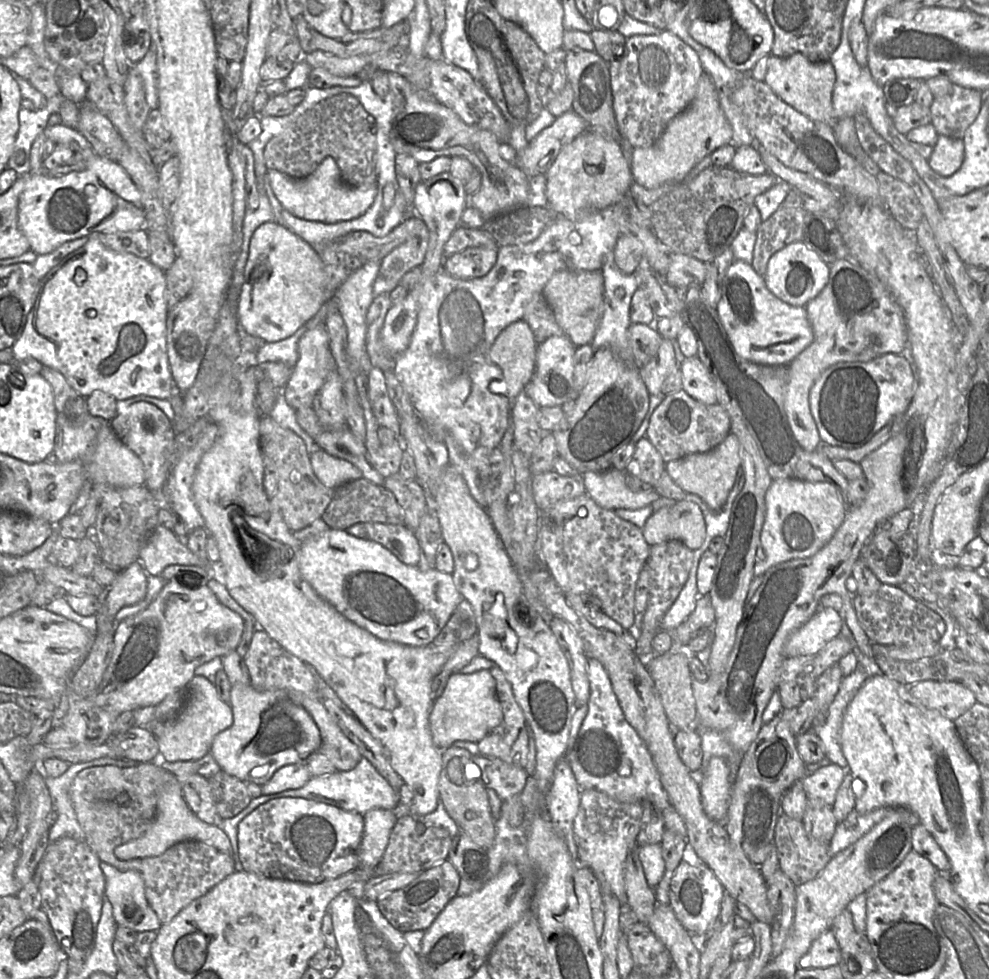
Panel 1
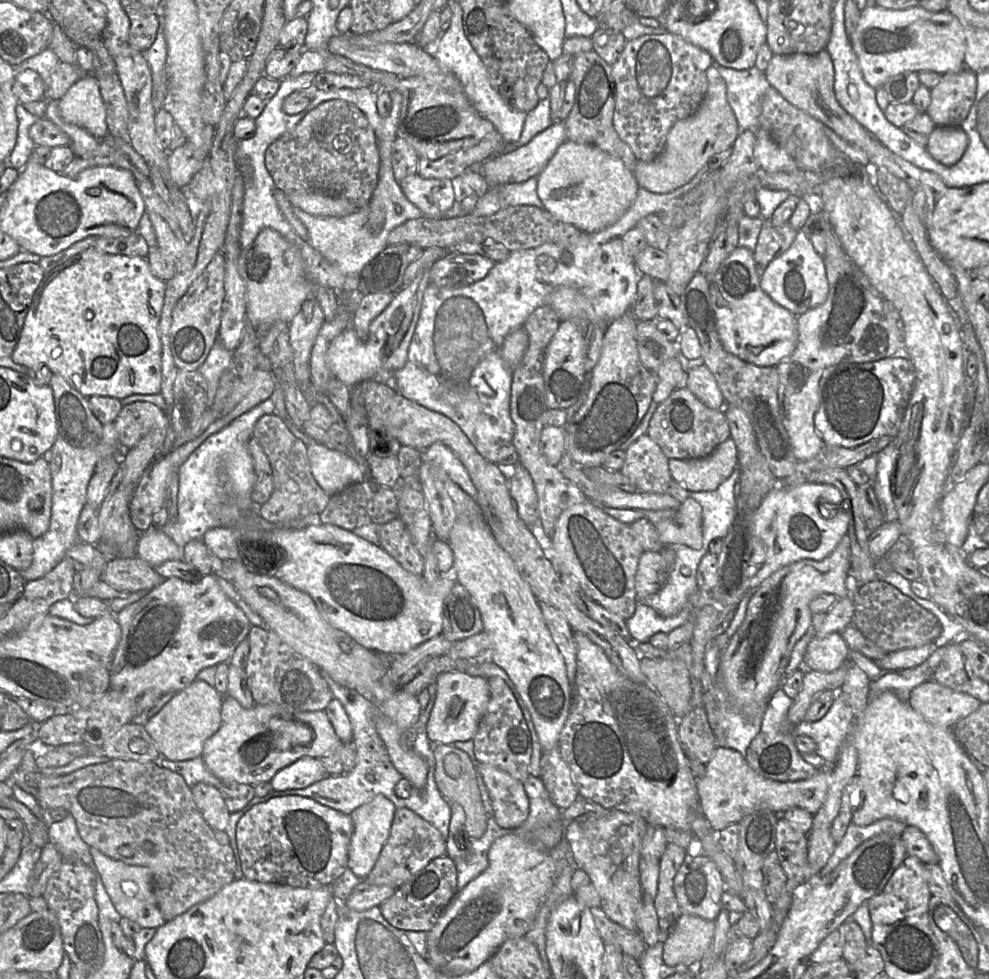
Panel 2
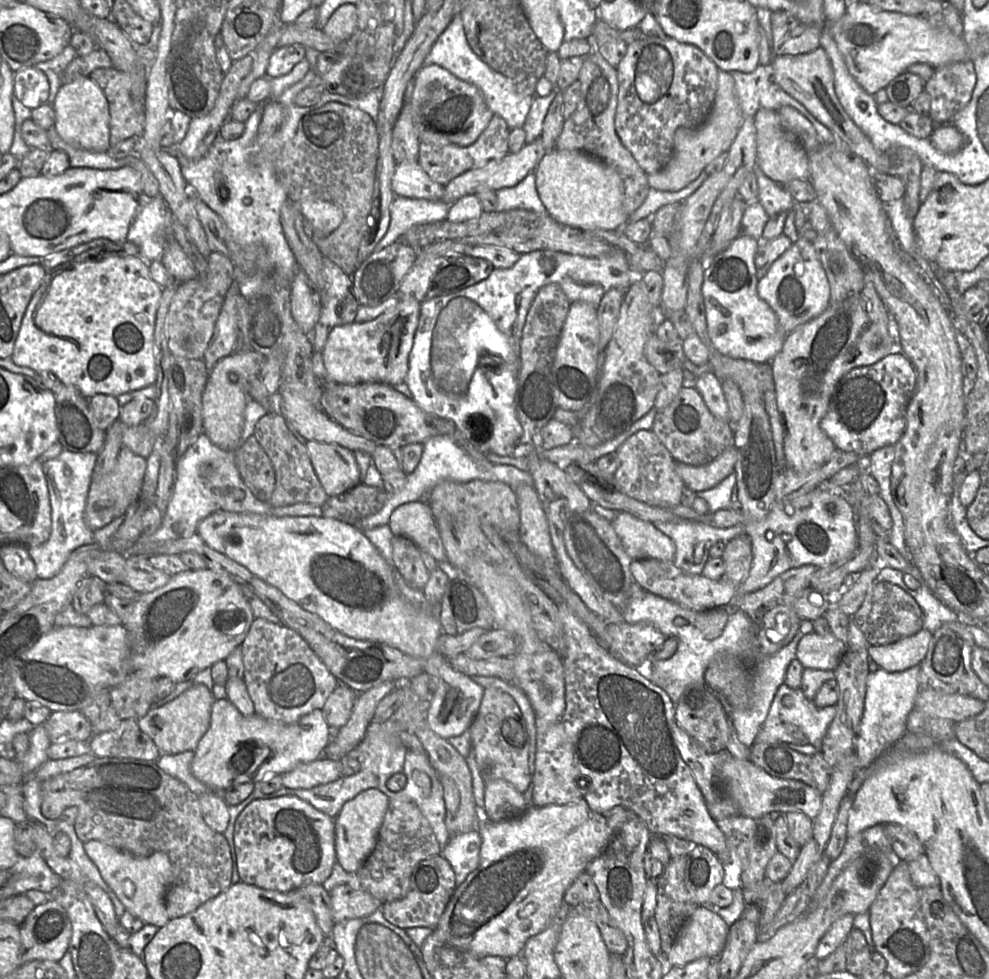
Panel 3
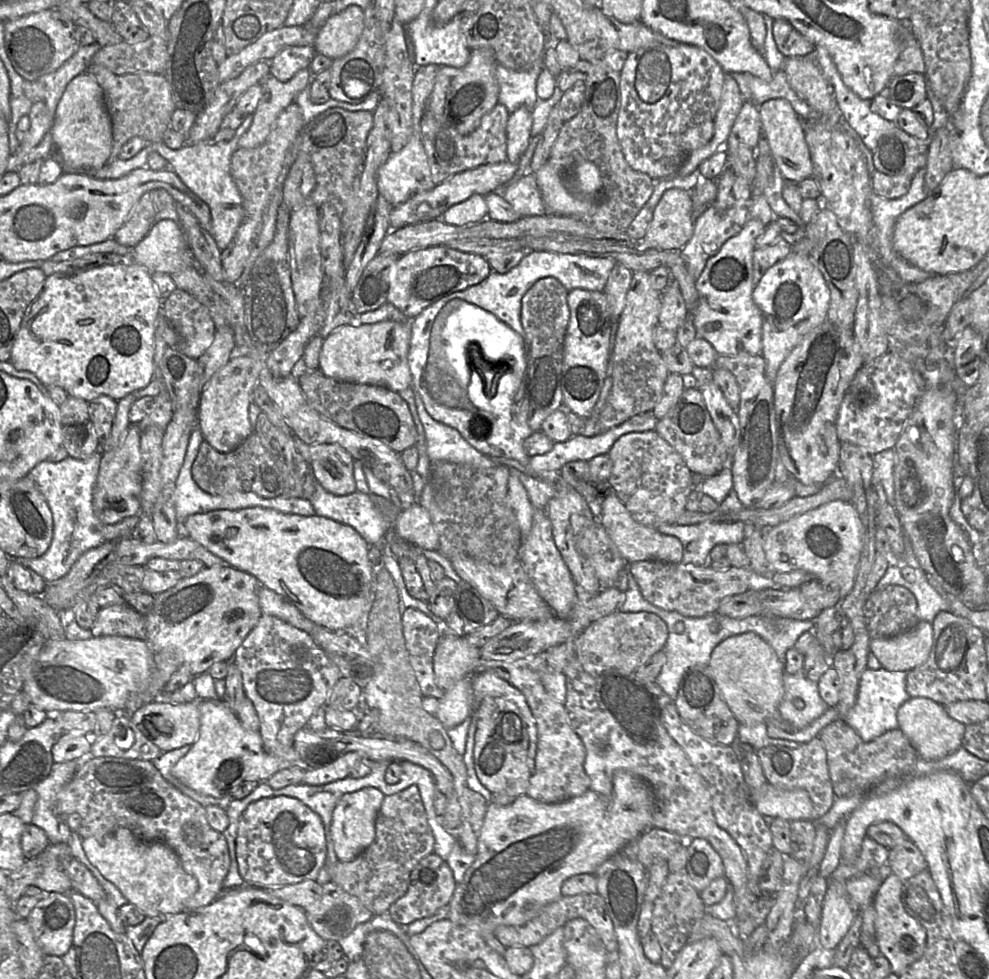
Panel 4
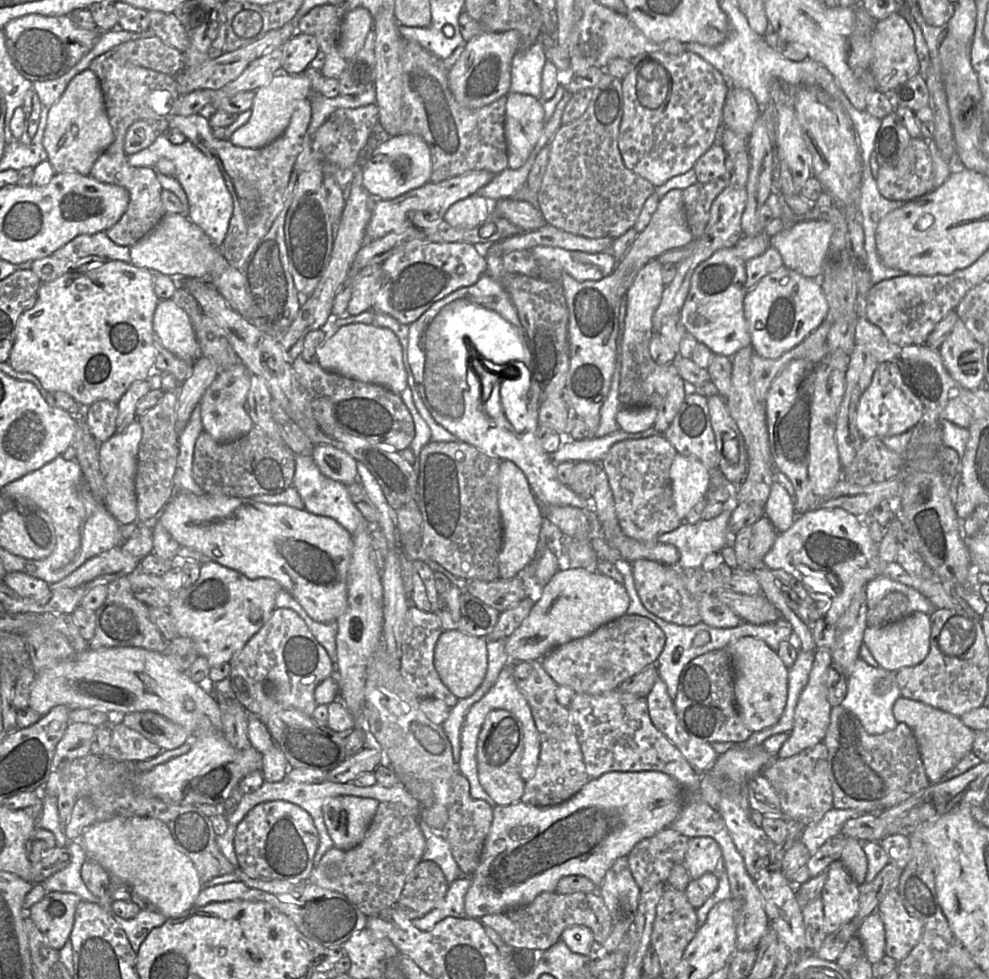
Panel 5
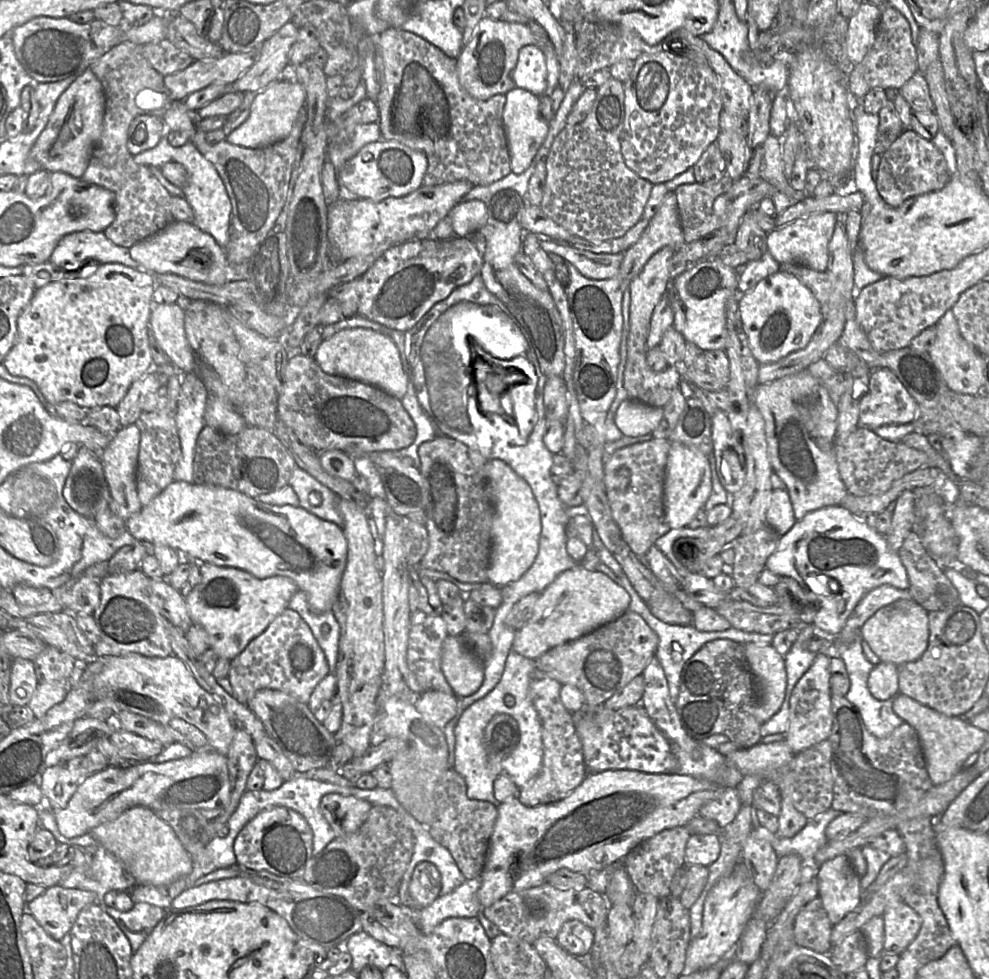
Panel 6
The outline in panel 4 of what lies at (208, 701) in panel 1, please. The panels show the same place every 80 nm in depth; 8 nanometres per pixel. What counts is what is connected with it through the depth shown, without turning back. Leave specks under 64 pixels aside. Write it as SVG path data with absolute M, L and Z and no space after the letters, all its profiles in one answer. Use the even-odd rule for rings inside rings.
M199 699L184 703L153 701L128 714L131 722L161 751L192 745L200 728Z

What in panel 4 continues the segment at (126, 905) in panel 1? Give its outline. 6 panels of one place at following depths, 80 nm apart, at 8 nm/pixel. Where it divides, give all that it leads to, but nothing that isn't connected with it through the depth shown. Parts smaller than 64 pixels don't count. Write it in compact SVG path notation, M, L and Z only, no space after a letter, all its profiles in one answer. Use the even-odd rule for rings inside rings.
M119 828L103 837L82 838L81 845L90 863L145 917L158 918L161 922L171 915L182 912L185 910L186 901L198 890L197 879L183 869L178 855L162 841L144 842L136 838L129 829Z

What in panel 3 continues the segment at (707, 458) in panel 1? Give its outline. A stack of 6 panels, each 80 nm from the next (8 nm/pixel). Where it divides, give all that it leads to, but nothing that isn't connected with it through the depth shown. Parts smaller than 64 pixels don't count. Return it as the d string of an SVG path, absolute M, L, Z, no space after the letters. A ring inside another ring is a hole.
M732 444L711 462L692 466L683 462L676 463L676 472L685 487L695 491L704 491L715 487L731 472L734 471L737 451Z

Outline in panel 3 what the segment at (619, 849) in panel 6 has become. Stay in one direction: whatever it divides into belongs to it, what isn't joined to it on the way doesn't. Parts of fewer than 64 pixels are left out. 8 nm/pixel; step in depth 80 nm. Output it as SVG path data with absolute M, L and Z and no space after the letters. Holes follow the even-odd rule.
M584 798L563 805L548 805L541 807L531 805L523 814L500 822L493 822L481 815L477 828L477 830L480 831L482 838L479 866L467 876L461 885L456 887L437 923L437 926L434 929L441 932L451 945L471 952L480 958L484 958L486 956L497 956L509 959L510 957L522 954L526 941L531 936L543 931L556 917L563 902L565 901L564 894L567 888L582 872L586 871L587 866L592 860L599 857L605 851L619 827L631 816L636 815L620 805L615 806L606 812L594 811L590 808Z

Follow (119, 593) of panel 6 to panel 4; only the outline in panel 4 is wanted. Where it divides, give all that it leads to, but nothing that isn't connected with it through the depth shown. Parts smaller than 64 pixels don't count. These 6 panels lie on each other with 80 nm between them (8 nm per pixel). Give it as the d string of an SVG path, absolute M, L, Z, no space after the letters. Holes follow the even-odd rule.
M128 604L100 608L90 630L92 637L124 636L146 640L147 635L144 615Z

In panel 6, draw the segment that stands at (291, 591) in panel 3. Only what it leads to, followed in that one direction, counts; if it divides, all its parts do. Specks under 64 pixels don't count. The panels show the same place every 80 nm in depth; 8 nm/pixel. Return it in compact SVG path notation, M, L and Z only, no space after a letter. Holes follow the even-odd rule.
M174 480L125 523L127 530L138 541L169 546L198 563L238 568L258 579L288 577L306 594L309 608L315 614L332 610L347 562L347 539L337 524L300 506L260 502L242 492L221 486Z

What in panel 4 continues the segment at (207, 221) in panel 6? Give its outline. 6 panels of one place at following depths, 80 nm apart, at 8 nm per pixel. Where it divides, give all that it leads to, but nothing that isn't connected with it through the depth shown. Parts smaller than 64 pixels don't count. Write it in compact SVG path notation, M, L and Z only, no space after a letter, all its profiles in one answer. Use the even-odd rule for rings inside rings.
M254 112L250 113L244 119L236 129L234 137L230 140L214 141L208 139L198 143L186 141L185 144L176 149L167 146L163 140L159 140L148 143L147 146L131 158L121 159L118 157L96 171L87 172L100 179L118 179L135 169L145 167L152 152L159 153L166 159L168 166L181 181L209 206L211 227L208 233L215 239L219 249L223 250L230 245L245 217L242 197L231 176L230 164L233 153L239 148L238 141L240 137L248 130L253 121L253 114Z

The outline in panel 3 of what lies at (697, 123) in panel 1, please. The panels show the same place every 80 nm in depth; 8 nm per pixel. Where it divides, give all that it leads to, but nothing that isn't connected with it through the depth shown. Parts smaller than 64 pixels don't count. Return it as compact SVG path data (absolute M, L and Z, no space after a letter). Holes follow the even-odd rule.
M719 69L716 95L709 116L697 128L679 127L676 130L673 156L662 170L648 175L649 186L656 190L677 192L689 185L713 159L728 151L743 120L734 78L731 73Z

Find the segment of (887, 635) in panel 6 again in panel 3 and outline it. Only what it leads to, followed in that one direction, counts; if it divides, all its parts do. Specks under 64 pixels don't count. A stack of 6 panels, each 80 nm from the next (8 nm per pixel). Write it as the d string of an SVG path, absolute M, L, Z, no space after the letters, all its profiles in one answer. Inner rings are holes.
M923 628L915 635L888 645L868 648L869 657L887 672L900 672L919 665L925 658L932 633Z

